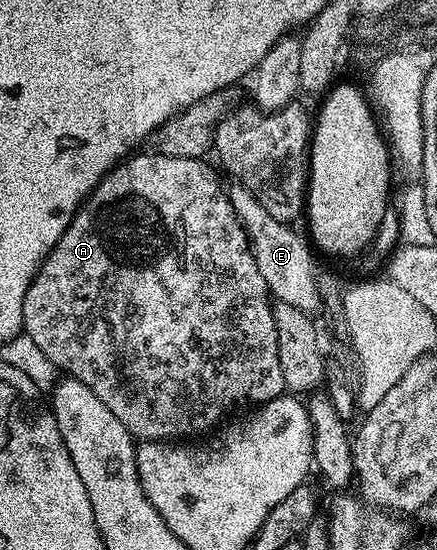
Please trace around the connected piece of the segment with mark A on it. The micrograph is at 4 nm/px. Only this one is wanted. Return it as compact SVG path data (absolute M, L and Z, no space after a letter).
M146 152L137 154L128 157L120 162L115 169L110 170L98 182L89 197L84 200L82 206L75 211L69 228L65 228L61 240L57 240L57 244L51 249L49 256L41 264L37 276L29 284L29 292L25 292L22 333L27 334L29 340L34 340L37 343L37 348L41 348L41 352L45 352L45 356L49 356L49 360L53 360L53 364L64 375L81 380L81 384L85 384L85 388L89 388L93 392L93 396L97 396L97 400L101 400L101 404L105 404L105 408L109 408L109 412L113 412L113 416L117 416L117 420L121 420L121 424L125 424L125 428L136 439L148 442L187 440L190 439L187 438L190 434L199 434L202 430L209 429L214 422L220 421L219 423L222 423L224 419L231 416L226 416L226 414L231 414L234 410L240 409L239 411L242 411L244 408L254 408L269 400L278 398L284 393L285 387L283 377L281 376L281 360L277 360L277 324L273 320L273 312L271 311L273 299L265 284L265 276L261 276L260 270L257 269L257 260L251 251L251 243L247 241L247 234L243 231L243 226L239 223L237 215L235 215L235 209L231 203L228 191L225 189L225 186L223 190L222 184L215 179L214 172L206 166L208 163L201 158L178 158L177 156L161 156L160 154L148 154Z

